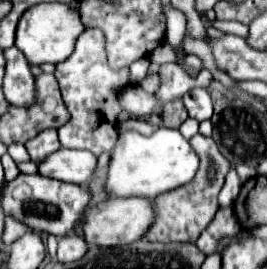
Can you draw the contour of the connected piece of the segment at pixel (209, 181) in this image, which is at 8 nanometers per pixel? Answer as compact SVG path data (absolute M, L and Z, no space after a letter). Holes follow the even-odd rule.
M195 134L191 138L191 146L197 150L199 158L201 158L201 166L197 176L193 178L193 182L175 188L167 194L161 194L155 198L155 210L157 210L157 220L151 226L151 230L147 232L147 240L151 242L197 242L197 238L201 236L201 232L209 226L209 222L215 218L217 210L219 210L218 194L223 186L225 174L229 172L229 162L221 156L221 152L217 150L213 138L205 138L201 134ZM211 166L215 166L215 174L211 176Z

